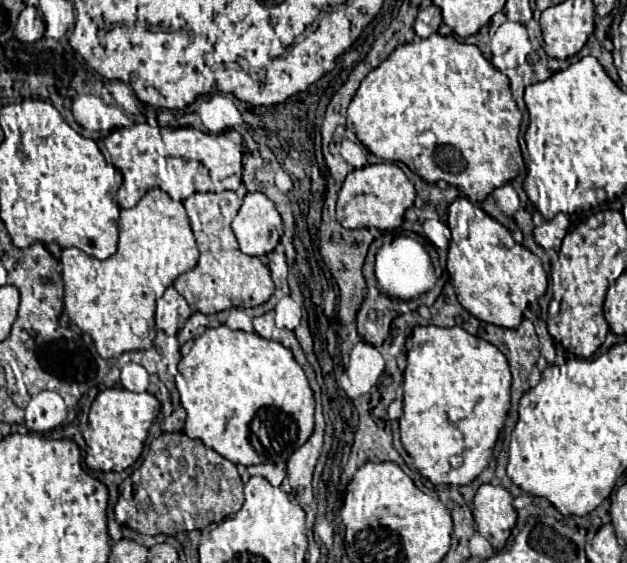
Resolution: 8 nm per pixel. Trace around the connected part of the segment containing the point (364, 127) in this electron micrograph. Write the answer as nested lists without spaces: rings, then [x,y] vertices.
[[[432,34],[424,40],[414,38],[408,44],[400,44],[362,80],[348,106],[348,120],[354,124],[358,140],[374,156],[404,162],[426,182],[444,180],[466,194],[474,204],[482,202],[494,188],[516,178],[524,164],[518,144],[522,112],[512,100],[508,76],[496,70],[476,46],[458,42],[454,36]]]

